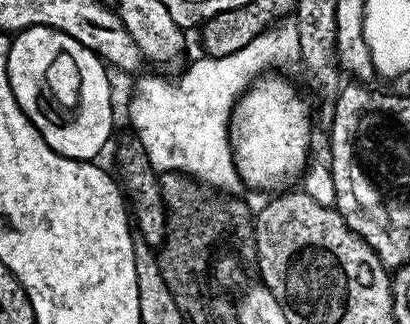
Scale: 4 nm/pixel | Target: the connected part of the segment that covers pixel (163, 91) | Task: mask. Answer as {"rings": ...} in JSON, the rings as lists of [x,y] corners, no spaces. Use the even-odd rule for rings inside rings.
{"rings":[[[285,16],[268,30],[256,34],[248,46],[236,50],[236,54],[223,56],[203,55],[202,60],[194,64],[178,81],[173,84],[162,76],[142,76],[134,84],[130,92],[130,124],[133,135],[140,138],[144,150],[148,154],[148,162],[152,162],[154,171],[182,172],[190,176],[199,184],[213,188],[231,198],[237,197],[244,185],[240,174],[234,165],[234,149],[230,147],[230,115],[234,112],[234,105],[242,97],[242,93],[258,79],[259,76],[269,73],[277,64],[294,64],[301,61],[300,30],[293,16]]]}

